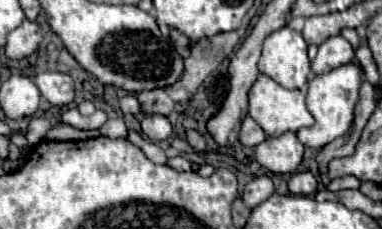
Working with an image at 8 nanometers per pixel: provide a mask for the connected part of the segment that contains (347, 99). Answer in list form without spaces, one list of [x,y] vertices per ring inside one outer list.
[[[349,63],[343,67],[337,67],[329,73],[323,75],[315,75],[309,83],[309,93],[307,93],[307,109],[313,115],[315,123],[311,127],[303,127],[297,131],[297,139],[311,149],[321,149],[325,147],[329,141],[341,137],[343,133],[347,133],[351,121],[353,121],[353,107],[359,99],[359,87],[361,87],[361,71],[357,65]]]

